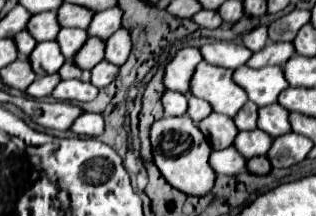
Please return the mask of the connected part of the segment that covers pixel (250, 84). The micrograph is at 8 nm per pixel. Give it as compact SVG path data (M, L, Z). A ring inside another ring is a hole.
M239 66L237 70L233 70L233 80L247 92L247 98L259 108L275 104L277 96L289 86L281 66L267 66L259 70Z

